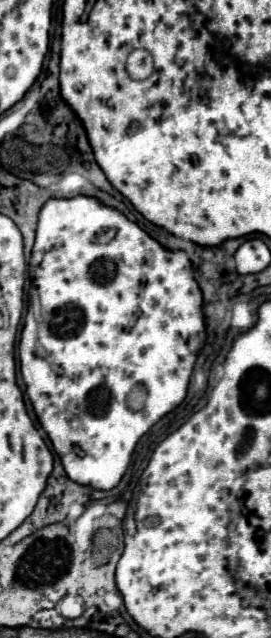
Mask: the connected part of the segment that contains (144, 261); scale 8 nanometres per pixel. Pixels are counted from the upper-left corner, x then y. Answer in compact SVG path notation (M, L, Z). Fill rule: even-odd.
M78 195L70 199L50 199L40 211L38 227L36 227L36 243L32 251L34 251L32 261L30 261L32 285L28 292L27 312L23 320L20 347L18 347L20 372L26 385L25 395L32 403L42 429L48 433L54 451L60 455L68 477L80 485L90 485L94 489L108 491L108 489L114 489L120 483L122 475L126 473L138 439L166 413L176 409L186 397L188 379L190 379L196 355L206 339L204 315L202 315L202 293L194 279L190 259L186 257L184 251L164 249L158 241L154 241L148 233L144 233L136 223L128 221L120 211L102 205L94 197Z

